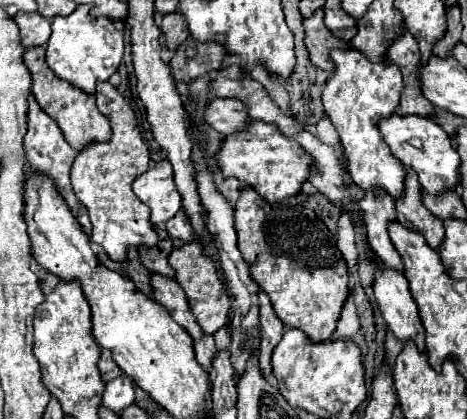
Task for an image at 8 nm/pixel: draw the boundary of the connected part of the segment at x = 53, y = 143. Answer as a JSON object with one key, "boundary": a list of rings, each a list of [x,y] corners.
{"boundary":[[[29,94],[29,110],[27,110],[25,156],[27,156],[27,162],[29,162],[29,166],[31,166],[33,170],[43,172],[43,174],[49,174],[49,176],[55,180],[61,196],[65,198],[65,202],[67,202],[69,208],[73,210],[75,218],[79,220],[79,224],[83,226],[83,230],[85,230],[87,234],[91,234],[91,222],[89,222],[87,210],[83,208],[83,204],[79,204],[79,200],[77,200],[77,196],[75,196],[75,192],[73,192],[73,188],[71,188],[71,178],[69,178],[69,174],[71,174],[71,164],[75,162],[77,152],[65,142],[65,138],[63,138],[57,122],[55,122],[53,118],[49,118],[49,116],[39,108],[39,104],[35,102],[35,98],[33,98],[31,94]]]}

